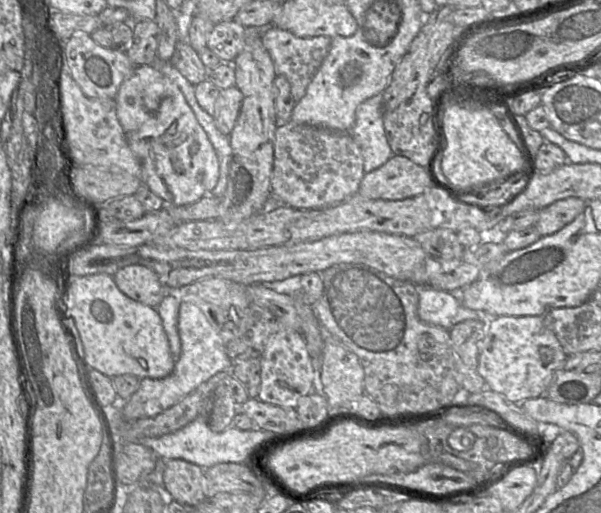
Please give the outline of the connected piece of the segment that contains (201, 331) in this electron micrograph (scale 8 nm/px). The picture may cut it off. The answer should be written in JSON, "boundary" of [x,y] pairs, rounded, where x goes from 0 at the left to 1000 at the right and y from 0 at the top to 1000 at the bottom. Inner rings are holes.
{"boundary":[[[300,591],[296,645],[303,682],[300,696],[291,700],[286,727],[268,739],[233,739],[228,762],[213,780],[201,784],[201,807],[210,823],[256,813],[295,788],[358,729],[384,721],[388,708],[376,688],[368,655],[321,591]]]}

